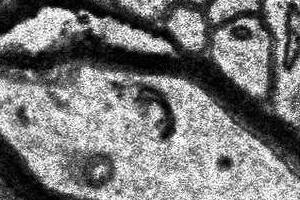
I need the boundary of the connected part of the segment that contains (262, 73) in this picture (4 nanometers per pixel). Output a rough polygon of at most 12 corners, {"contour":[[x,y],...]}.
{"contour":[[263,16],[211,30],[212,65],[252,101],[272,95]]}

